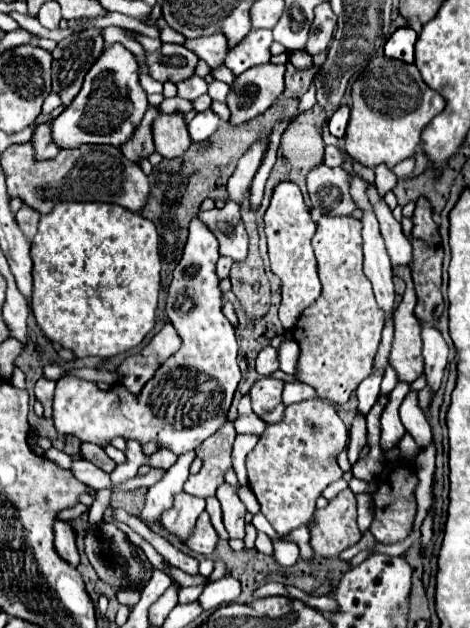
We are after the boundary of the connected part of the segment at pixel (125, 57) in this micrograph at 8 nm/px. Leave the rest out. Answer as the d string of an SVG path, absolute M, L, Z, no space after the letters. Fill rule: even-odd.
M120 43L108 45L102 57L86 73L80 93L74 97L68 109L52 121L54 143L58 143L60 149L74 149L84 143L106 143L120 147L134 133L146 109L148 101L138 83L136 57Z

